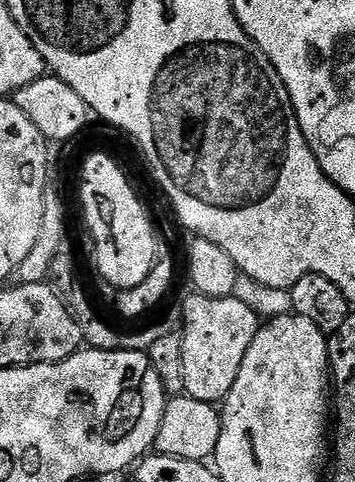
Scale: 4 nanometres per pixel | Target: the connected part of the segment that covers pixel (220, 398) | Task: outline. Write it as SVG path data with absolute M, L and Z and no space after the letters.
M190 293L185 302L185 327L179 330L183 344L183 384L185 394L195 400L224 403L226 396L235 384L235 376L239 376L239 368L243 368L243 356L247 356L247 348L251 348L251 340L255 340L259 329L259 319L247 304L238 298L212 298L206 294Z

